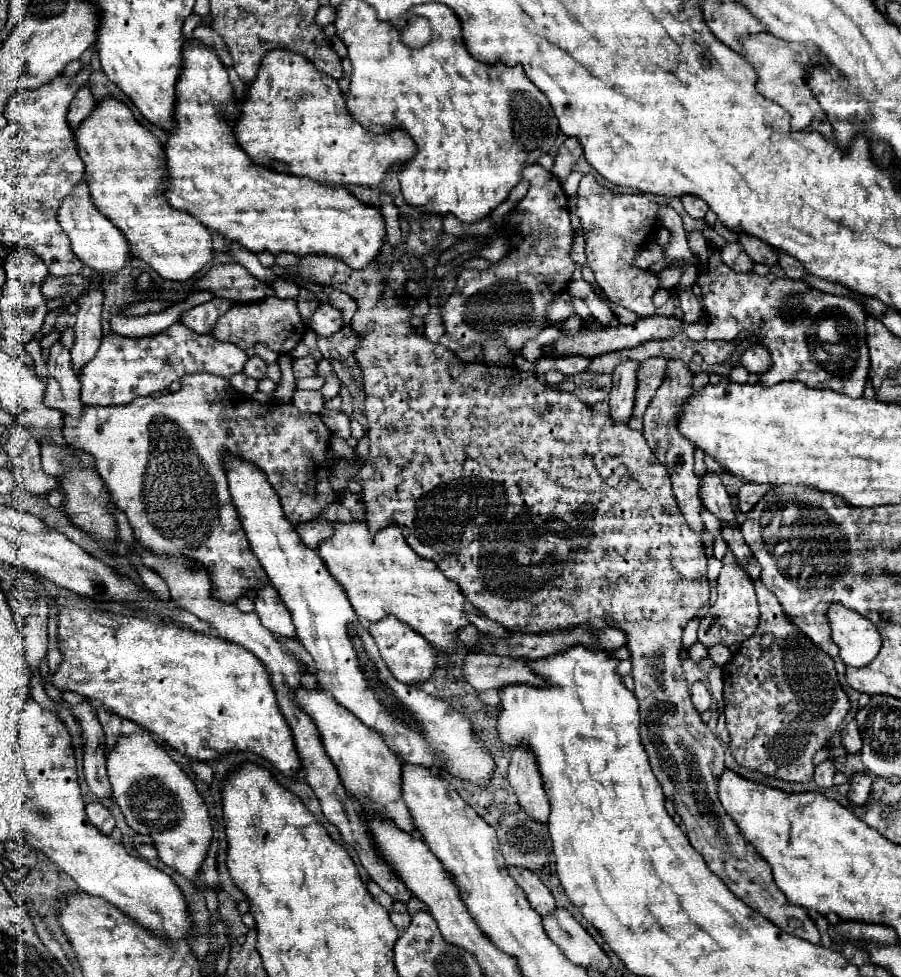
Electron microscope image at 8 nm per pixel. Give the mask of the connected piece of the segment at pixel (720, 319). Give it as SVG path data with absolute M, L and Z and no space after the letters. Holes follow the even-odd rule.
M702 232L688 234L690 250L698 256L698 286L702 288L702 306L708 314L710 326L706 340L734 340L742 330L750 330L750 324L758 324L754 334L772 354L772 366L762 374L760 382L766 386L782 380L800 380L810 388L830 388L850 398L860 398L868 380L870 354L866 346L866 310L848 296L834 296L804 286L802 280L758 276L754 272L734 272L720 258L720 250L710 246ZM824 312L838 312L840 348L850 348L846 354L838 354L836 362L816 362L810 358L810 350L800 352L800 342L808 340L808 328L814 318L826 316Z

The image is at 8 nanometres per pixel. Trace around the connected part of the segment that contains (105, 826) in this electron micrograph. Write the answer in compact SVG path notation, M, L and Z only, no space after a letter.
M92 802L86 806L86 814L88 814L88 820L102 832L102 834L112 834L114 830L114 816L112 812L100 804L100 802Z

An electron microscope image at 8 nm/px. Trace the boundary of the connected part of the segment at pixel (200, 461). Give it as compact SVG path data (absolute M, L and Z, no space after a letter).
M192 374L182 378L182 388L178 392L168 392L162 396L140 396L122 406L84 404L78 416L64 416L62 432L68 444L82 448L96 458L98 474L104 478L112 502L126 512L136 540L156 550L156 554L182 554L214 570L212 594L226 602L234 602L246 590L254 590L256 580L266 580L266 574L248 546L236 508L230 500L228 482L222 468L222 454L226 450L254 462L260 466L260 470L266 472L268 482L278 492L284 514L292 524L312 520L330 502L336 500L328 482L330 468L324 458L330 430L320 420L320 416L302 414L296 410L296 406L290 404L254 402L252 398L238 394L226 378L212 378L212 374Z

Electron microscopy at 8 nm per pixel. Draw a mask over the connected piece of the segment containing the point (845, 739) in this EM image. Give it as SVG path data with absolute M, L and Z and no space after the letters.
M850 720L846 724L846 728L842 730L842 744L848 752L858 752L860 746L862 746L862 740L860 740L860 732L858 732L858 724L856 720Z

